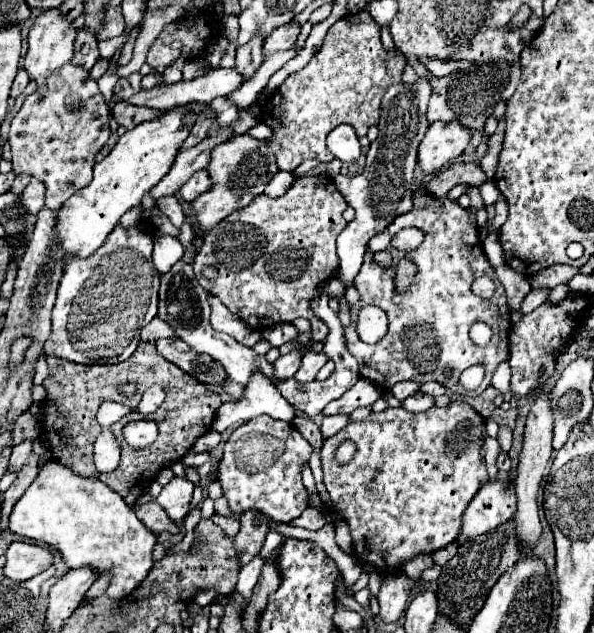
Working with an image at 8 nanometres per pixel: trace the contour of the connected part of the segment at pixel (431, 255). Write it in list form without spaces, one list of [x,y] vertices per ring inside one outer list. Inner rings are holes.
[[[419,186],[413,194],[413,208],[401,216],[397,216],[393,222],[391,222],[381,234],[377,234],[375,238],[369,240],[367,244],[367,256],[365,256],[365,262],[359,270],[359,274],[355,276],[355,288],[359,290],[359,302],[360,308],[367,306],[367,304],[375,304],[379,308],[383,308],[387,312],[387,318],[389,318],[389,332],[385,334],[385,338],[377,344],[365,344],[359,340],[357,332],[355,332],[355,306],[349,308],[349,314],[351,314],[351,324],[349,328],[345,328],[345,344],[347,344],[347,350],[357,358],[359,362],[359,370],[361,370],[361,376],[363,378],[369,378],[371,382],[375,382],[379,388],[383,390],[389,390],[393,388],[397,382],[401,380],[413,380],[413,382],[439,382],[447,388],[457,388],[461,392],[461,386],[459,386],[459,376],[465,368],[473,366],[473,364],[483,364],[485,366],[485,378],[481,382],[481,386],[477,390],[463,390],[463,394],[469,394],[469,396],[479,396],[491,382],[491,376],[493,372],[497,370],[497,366],[509,358],[509,330],[511,330],[511,310],[507,306],[507,294],[505,294],[505,288],[503,284],[495,278],[495,270],[491,268],[489,260],[485,258],[483,254],[483,248],[481,248],[481,240],[479,240],[479,230],[477,230],[477,220],[475,220],[475,212],[471,210],[465,210],[461,208],[455,200],[443,196],[443,198],[435,198],[431,196],[423,186]],[[409,226],[415,226],[419,230],[423,230],[425,238],[421,242],[421,246],[415,250],[415,252],[399,252],[391,245],[392,237],[398,233],[401,229]],[[379,251],[389,251],[393,254],[393,264],[399,264],[399,260],[407,258],[411,260],[415,266],[417,266],[417,274],[411,282],[411,286],[403,292],[403,294],[393,294],[397,292],[395,290],[395,268],[381,268],[373,262],[373,254]],[[487,274],[489,278],[495,280],[495,294],[493,298],[489,300],[483,300],[483,298],[477,298],[473,292],[471,292],[471,284],[475,278]],[[475,322],[485,322],[491,330],[493,330],[493,336],[489,340],[489,344],[485,348],[477,348],[477,344],[469,338],[469,328],[471,324]],[[445,366],[451,366],[453,368],[453,376],[447,378],[443,374],[443,368]]]

